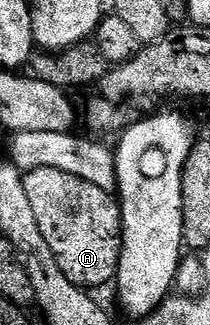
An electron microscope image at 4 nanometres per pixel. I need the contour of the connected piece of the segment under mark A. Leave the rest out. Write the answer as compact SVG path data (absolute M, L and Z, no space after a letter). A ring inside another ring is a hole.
M34 169L24 175L24 184L26 197L34 209L35 219L38 220L38 229L42 229L42 237L46 237L46 245L54 249L58 269L62 269L62 273L66 273L68 280L78 287L93 289L92 287L104 287L107 283L109 286L116 278L124 236L119 202L98 185L90 185L90 181L82 181L82 177L62 173L62 169Z

